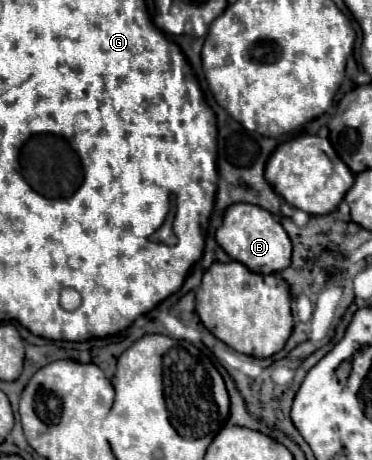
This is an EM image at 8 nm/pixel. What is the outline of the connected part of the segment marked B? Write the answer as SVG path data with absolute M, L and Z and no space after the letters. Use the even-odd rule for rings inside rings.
M231 204L225 210L223 224L215 234L221 248L237 262L245 264L251 272L273 274L281 272L291 264L291 240L281 222L261 206L253 204Z

